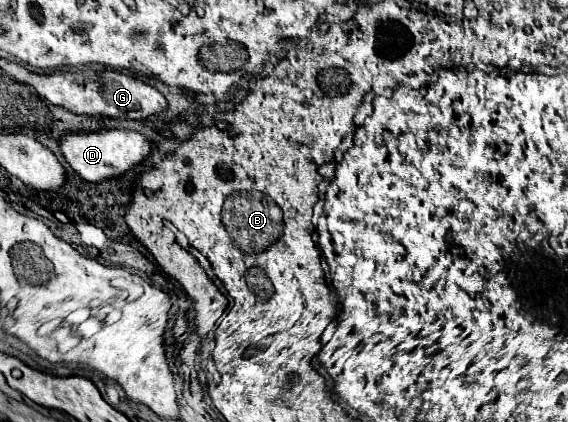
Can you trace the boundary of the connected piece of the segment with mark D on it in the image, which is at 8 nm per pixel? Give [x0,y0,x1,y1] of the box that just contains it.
[60,130,150,182]

